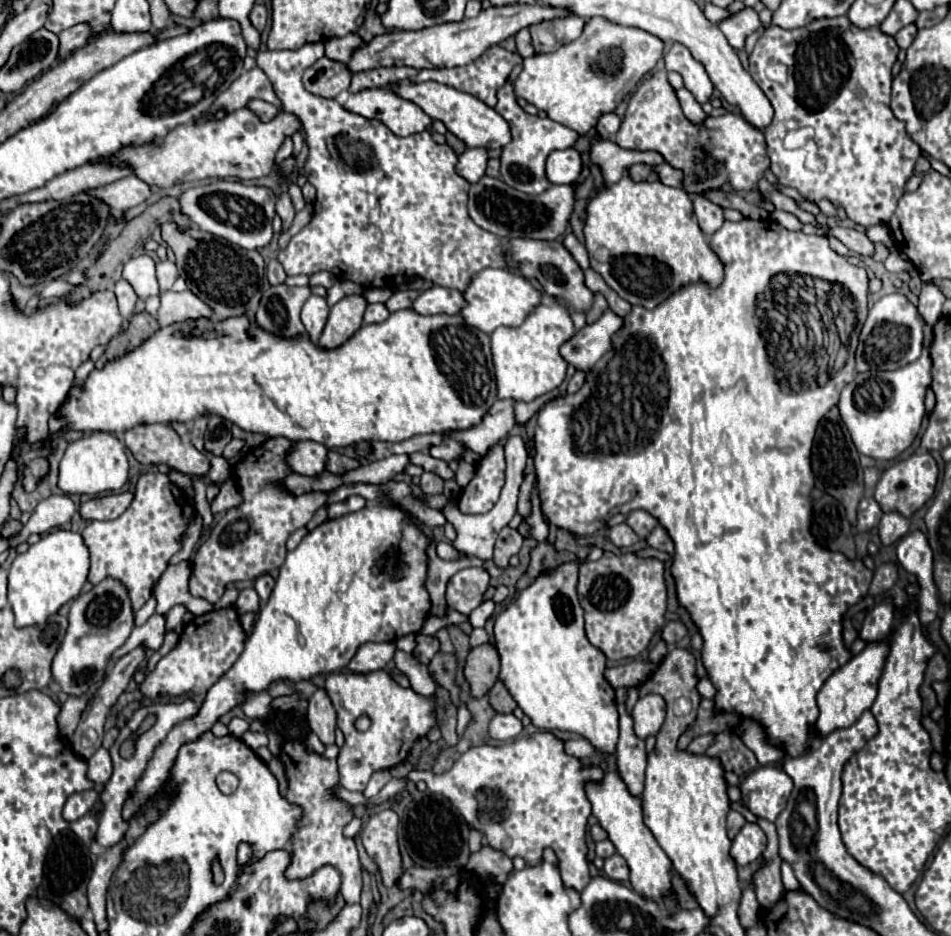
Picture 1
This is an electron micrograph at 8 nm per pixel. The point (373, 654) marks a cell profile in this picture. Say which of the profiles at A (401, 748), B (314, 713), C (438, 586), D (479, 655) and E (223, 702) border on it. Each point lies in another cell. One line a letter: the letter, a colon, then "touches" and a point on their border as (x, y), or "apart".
A: touches (364, 673)
B: apart
C: apart
D: apart
E: touches (363, 644)

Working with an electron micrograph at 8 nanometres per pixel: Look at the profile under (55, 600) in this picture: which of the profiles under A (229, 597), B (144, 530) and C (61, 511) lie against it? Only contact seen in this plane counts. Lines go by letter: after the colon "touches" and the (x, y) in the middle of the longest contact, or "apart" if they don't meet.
A: apart
B: touches (88, 552)
C: touches (50, 530)

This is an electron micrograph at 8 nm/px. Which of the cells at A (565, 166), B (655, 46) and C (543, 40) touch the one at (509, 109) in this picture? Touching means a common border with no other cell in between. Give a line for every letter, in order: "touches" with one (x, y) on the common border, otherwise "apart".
A: touches (548, 157)
B: touches (564, 124)
C: apart

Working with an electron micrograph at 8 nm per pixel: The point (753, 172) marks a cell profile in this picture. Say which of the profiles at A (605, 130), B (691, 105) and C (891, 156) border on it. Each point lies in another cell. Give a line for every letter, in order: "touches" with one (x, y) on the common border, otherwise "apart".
A: touches (617, 128)
B: touches (684, 113)
C: touches (766, 149)

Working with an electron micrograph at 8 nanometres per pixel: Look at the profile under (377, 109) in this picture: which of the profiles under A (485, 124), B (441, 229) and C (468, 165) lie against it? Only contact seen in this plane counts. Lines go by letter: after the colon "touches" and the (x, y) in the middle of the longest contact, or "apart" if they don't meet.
A: touches (412, 102)
B: touches (382, 123)
C: apart

